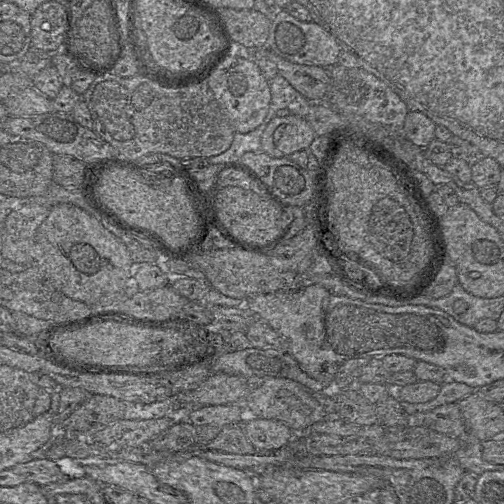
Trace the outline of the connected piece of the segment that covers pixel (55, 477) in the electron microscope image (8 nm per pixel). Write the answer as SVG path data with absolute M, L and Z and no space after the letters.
M49 458L35 459L20 463L12 470L23 476L26 482L33 482L44 486L54 482L63 482L69 478L60 470L57 462Z

